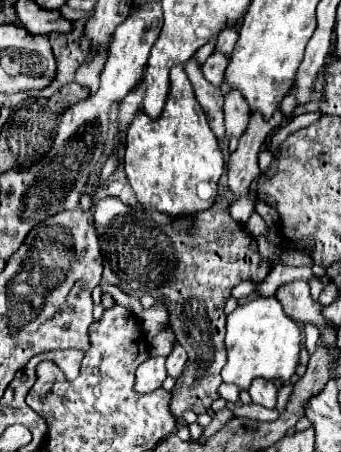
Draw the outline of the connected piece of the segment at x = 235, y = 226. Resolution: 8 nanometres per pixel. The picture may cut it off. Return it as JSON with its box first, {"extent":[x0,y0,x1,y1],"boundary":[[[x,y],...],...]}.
{"extent":[94,188,272,420],"boundary":[[[220,188],[214,206],[196,216],[188,234],[186,220],[160,226],[142,210],[134,212],[132,206],[116,196],[106,194],[96,200],[94,228],[104,260],[102,282],[120,286],[130,296],[142,298],[144,294],[152,294],[154,300],[168,302],[170,326],[178,344],[188,352],[184,374],[172,388],[170,412],[176,420],[180,420],[186,410],[204,414],[208,406],[220,398],[220,370],[226,364],[224,304],[236,284],[242,280],[262,282],[272,268],[270,260],[258,254],[257,242],[245,226],[230,218],[230,204],[232,194]]]}

